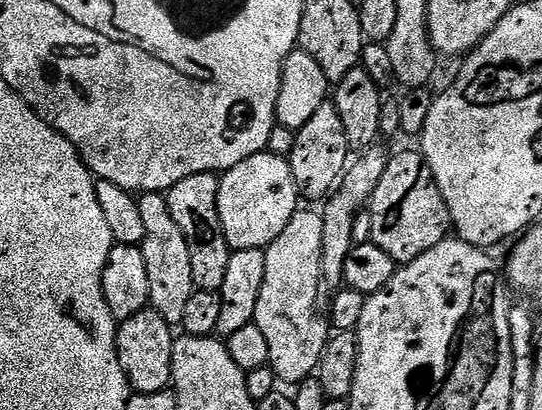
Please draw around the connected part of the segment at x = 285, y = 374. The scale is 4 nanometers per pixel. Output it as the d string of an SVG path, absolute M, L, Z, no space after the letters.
M300 209L293 213L289 225L281 232L281 237L265 248L265 281L261 285L261 297L257 297L255 321L257 329L265 333L265 341L269 345L269 366L275 372L280 384L298 385L316 374L323 350L329 338L329 323L319 316L319 291L323 282L323 266L321 265L321 225L322 214L318 210Z

